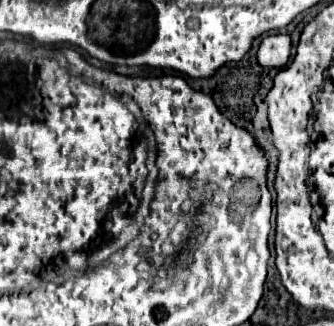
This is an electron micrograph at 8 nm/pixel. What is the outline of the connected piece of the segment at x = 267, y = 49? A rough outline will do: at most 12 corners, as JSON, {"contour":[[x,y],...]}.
{"contour":[[288,34],[266,36],[258,48],[262,66],[284,68],[292,50]]}

